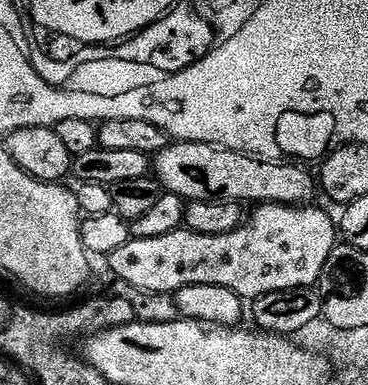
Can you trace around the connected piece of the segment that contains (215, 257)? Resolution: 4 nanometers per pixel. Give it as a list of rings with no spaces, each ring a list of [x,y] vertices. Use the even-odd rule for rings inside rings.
[[[262,203],[255,208],[256,211],[247,216],[238,229],[234,229],[230,233],[222,233],[221,235],[199,235],[187,229],[181,229],[174,233],[166,233],[166,237],[150,237],[149,239],[129,238],[126,245],[122,245],[122,249],[114,249],[112,255],[107,256],[106,263],[108,267],[117,276],[119,282],[134,285],[134,289],[142,289],[143,291],[153,291],[154,293],[162,293],[163,295],[172,295],[182,290],[183,287],[190,285],[222,285],[226,289],[230,289],[236,295],[245,301],[255,301],[260,299],[266,293],[274,293],[275,291],[285,291],[286,289],[298,289],[299,287],[316,287],[322,277],[322,269],[326,269],[326,261],[330,261],[330,253],[338,246],[338,223],[335,218],[331,219],[322,208],[317,205],[293,205],[290,203]]]

